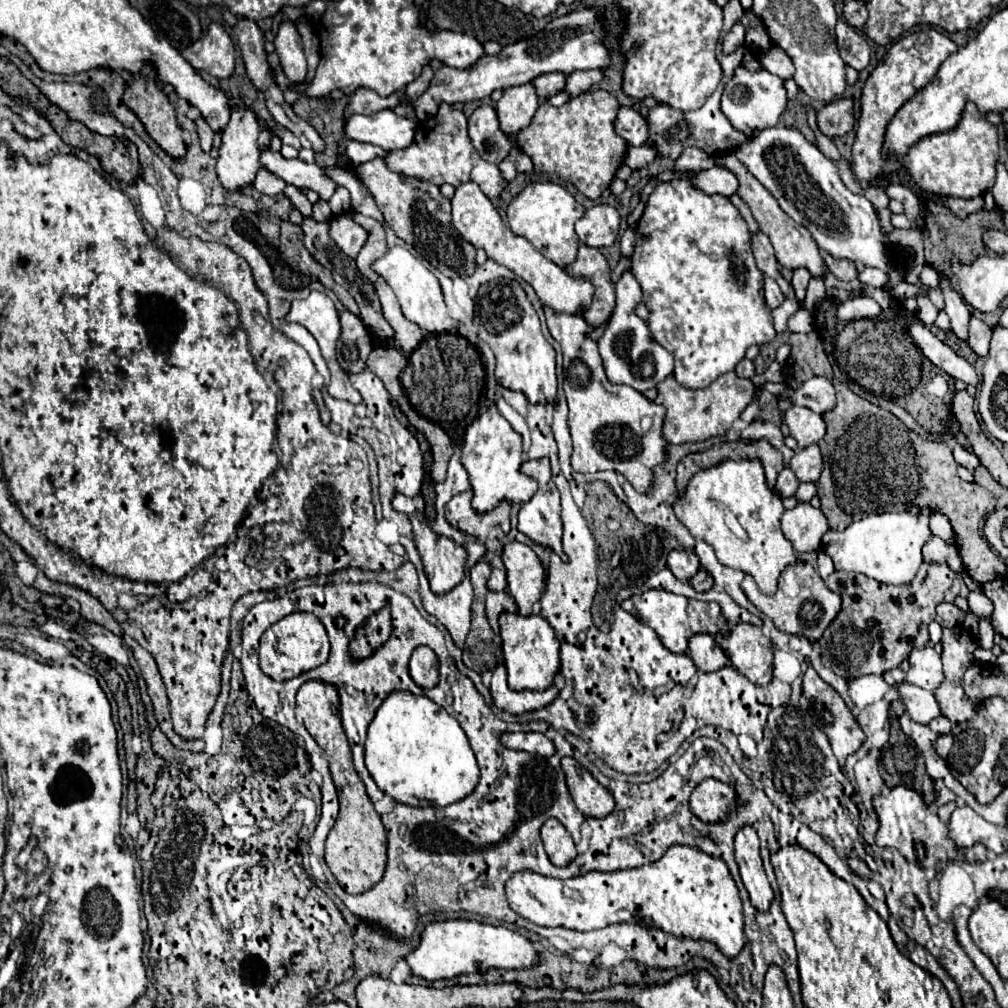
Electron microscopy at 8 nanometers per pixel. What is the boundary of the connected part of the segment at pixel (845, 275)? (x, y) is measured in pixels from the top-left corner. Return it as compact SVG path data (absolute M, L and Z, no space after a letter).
M825 256L825 264L829 268L829 272L839 278L839 280L855 280L857 276L857 270L855 270L855 264L851 260L843 260L843 258L833 258L833 256Z

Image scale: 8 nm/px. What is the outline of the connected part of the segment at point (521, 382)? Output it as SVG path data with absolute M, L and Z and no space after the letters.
M497 278L479 288L475 298L475 324L479 328L479 338L491 346L497 358L497 382L513 392L523 392L529 404L555 404L555 350L545 340L539 318L515 280Z

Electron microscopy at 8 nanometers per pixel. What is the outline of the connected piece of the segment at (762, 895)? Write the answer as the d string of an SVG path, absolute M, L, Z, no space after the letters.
M743 826L735 836L735 858L739 864L739 872L743 884L749 892L751 904L759 912L769 912L773 902L773 890L763 870L761 854L759 854L759 838L751 826Z

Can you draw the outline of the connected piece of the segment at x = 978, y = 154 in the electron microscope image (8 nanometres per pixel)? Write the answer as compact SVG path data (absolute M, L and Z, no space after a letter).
M973 102L965 104L959 124L953 130L921 138L903 156L903 166L921 190L939 196L975 198L993 188L995 166L999 162L998 130Z

